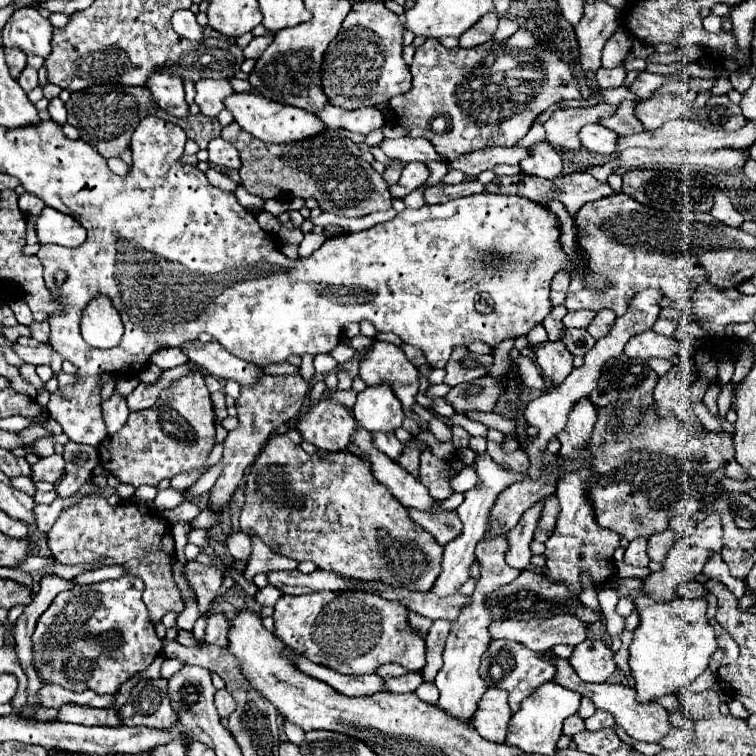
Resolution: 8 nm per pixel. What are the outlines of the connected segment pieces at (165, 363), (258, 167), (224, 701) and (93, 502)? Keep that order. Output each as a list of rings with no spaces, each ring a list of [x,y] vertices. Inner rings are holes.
[[[160,349],[160,353],[154,353],[150,357],[152,363],[156,363],[160,369],[172,369],[176,365],[184,365],[188,361],[188,357],[184,357],[184,353],[180,353],[180,349]]]
[[[236,121],[222,129],[224,141],[232,137],[230,143],[240,151],[242,167],[240,177],[248,193],[260,199],[306,199],[314,197],[318,207],[328,213],[344,217],[362,217],[374,211],[388,211],[392,207],[392,195],[388,193],[380,173],[372,169],[360,157],[360,149],[350,139],[342,137],[336,129],[328,129],[312,141],[302,141],[300,145],[264,145],[256,141],[250,133],[244,133]]]
[[[220,689],[220,691],[216,691],[216,709],[218,709],[218,715],[224,719],[224,717],[228,717],[232,711],[234,711],[234,699],[232,699],[232,695],[226,691],[226,689]]]
[[[86,495],[76,505],[64,509],[52,529],[46,533],[48,547],[64,565],[88,565],[92,561],[106,561],[108,565],[120,565],[126,573],[144,581],[144,603],[150,613],[150,621],[156,625],[170,611],[184,611],[184,597],[174,581],[174,537],[172,525],[156,511],[140,511],[136,503],[120,501],[112,507],[100,495]]]

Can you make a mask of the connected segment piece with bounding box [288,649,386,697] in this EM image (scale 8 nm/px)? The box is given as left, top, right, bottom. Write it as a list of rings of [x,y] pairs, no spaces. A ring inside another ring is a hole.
[[[288,649],[288,655],[292,657],[292,661],[308,675],[328,683],[330,687],[334,687],[338,693],[344,693],[348,697],[364,697],[364,695],[374,695],[380,691],[386,691],[384,687],[384,679],[376,673],[372,675],[362,675],[362,677],[354,677],[354,675],[342,675],[338,671],[332,671],[324,665],[316,665],[312,661],[308,661],[306,657],[300,657],[298,653],[294,653],[292,649]]]

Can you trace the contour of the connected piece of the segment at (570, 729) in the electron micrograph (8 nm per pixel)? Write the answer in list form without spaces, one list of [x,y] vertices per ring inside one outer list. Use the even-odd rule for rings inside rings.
[[[574,713],[574,715],[570,715],[570,717],[564,721],[564,735],[574,737],[574,735],[580,733],[580,731],[584,731],[584,719],[582,719],[578,713]]]

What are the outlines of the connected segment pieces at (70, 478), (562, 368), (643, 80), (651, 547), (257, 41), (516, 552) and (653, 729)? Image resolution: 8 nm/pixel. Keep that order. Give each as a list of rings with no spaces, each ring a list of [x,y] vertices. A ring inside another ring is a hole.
[[[68,441],[64,445],[64,459],[66,459],[66,475],[58,483],[56,493],[60,497],[70,497],[80,489],[88,477],[92,477],[92,469],[98,465],[98,449],[90,445],[80,445]]]
[[[546,341],[534,349],[534,355],[544,379],[548,379],[552,385],[560,385],[574,369],[574,355],[566,349],[562,341]]]
[[[644,71],[644,73],[638,75],[638,79],[636,79],[634,85],[630,87],[630,91],[632,91],[634,95],[638,95],[640,99],[648,99],[648,97],[652,97],[652,93],[654,93],[662,83],[666,83],[666,81],[670,81],[670,79],[664,77],[664,75],[654,75],[654,73]]]
[[[666,529],[666,531],[662,531],[662,533],[656,533],[656,535],[652,535],[650,539],[648,539],[648,557],[652,559],[652,561],[664,561],[664,557],[666,557],[666,553],[672,549],[672,545],[678,541],[678,537],[676,537],[676,533],[672,531],[672,529]]]
[[[268,33],[264,37],[254,37],[250,41],[250,45],[244,49],[244,57],[246,59],[258,59],[264,53],[264,49],[272,43],[272,39],[274,39],[274,33]]]
[[[538,501],[532,509],[528,509],[522,519],[518,521],[518,525],[508,533],[508,565],[524,571],[530,565],[530,541],[534,539],[534,531],[536,531],[536,521],[540,517],[540,505],[544,505],[544,501]]]
[[[544,653],[544,659],[550,661],[556,667],[556,673],[552,677],[554,683],[578,691],[582,697],[588,697],[596,705],[596,709],[612,713],[616,723],[622,725],[630,737],[634,737],[638,741],[646,741],[646,743],[658,743],[672,729],[670,723],[668,723],[668,711],[662,705],[654,703],[654,701],[640,703],[636,699],[636,689],[634,687],[630,687],[626,683],[586,683],[576,675],[576,671],[568,663],[568,659],[560,659],[554,653]]]

